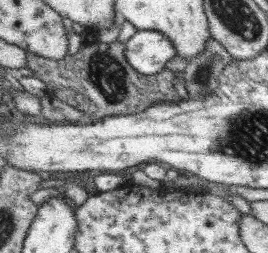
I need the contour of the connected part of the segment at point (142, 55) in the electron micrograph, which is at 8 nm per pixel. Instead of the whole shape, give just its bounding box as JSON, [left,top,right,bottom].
[126,30,178,75]

